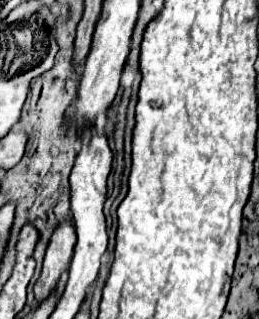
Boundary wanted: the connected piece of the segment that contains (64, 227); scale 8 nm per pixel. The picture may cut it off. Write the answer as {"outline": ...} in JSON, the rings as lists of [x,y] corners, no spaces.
{"outline":[[[61,221],[57,225],[55,233],[51,235],[51,241],[47,245],[47,253],[43,259],[41,277],[35,283],[35,297],[39,301],[43,301],[57,287],[59,279],[65,275],[75,243],[77,243],[77,237],[75,237],[73,223]]]}

